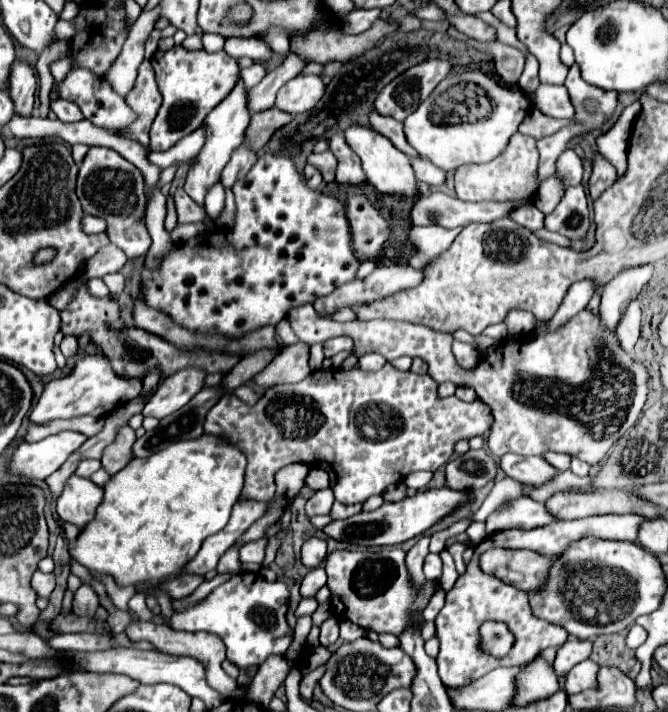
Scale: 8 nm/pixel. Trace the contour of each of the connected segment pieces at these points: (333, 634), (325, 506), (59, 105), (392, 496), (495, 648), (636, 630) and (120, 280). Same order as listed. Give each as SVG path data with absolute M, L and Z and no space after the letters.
M332 616L320 626L320 644L324 648L330 648L338 640L338 620Z
M330 488L318 490L312 494L312 498L308 498L305 509L308 516L327 515L330 513L330 508L334 504L334 494Z
M62 98L50 102L50 110L56 114L62 122L80 122L84 116L80 114L80 108L74 102L64 102Z
M396 482L390 488L386 488L382 496L384 496L386 502L400 502L406 496L406 484L404 482Z
M482 622L478 634L480 650L494 658L504 658L514 646L514 634L504 622Z
M634 624L634 626L630 628L630 632L628 632L626 644L628 644L628 646L634 650L634 648L638 648L640 644L644 644L644 640L646 640L646 630L644 630L642 626Z
M118 272L104 276L104 282L106 282L110 294L114 294L114 296L118 296L122 292L122 288L124 288L124 276L118 274Z

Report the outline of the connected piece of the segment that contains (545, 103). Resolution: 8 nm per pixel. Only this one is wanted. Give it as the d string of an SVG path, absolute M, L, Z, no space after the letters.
M540 84L534 92L536 96L536 108L550 116L550 118L572 118L574 108L570 104L568 90L564 86L554 84Z

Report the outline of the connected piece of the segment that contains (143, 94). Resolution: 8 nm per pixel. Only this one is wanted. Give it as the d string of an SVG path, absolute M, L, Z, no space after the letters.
M144 60L140 64L136 84L134 84L132 92L128 92L126 102L132 106L132 110L136 110L138 118L124 132L124 136L148 146L148 132L150 132L150 126L152 126L152 122L158 114L158 108L162 104L162 96L158 92L156 80L154 80L154 70L150 66L150 60Z

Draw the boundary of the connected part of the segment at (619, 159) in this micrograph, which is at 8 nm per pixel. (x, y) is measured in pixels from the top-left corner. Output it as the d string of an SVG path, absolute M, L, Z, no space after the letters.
M640 102L630 104L622 116L618 118L618 122L604 134L598 136L598 152L616 168L618 178L622 178L626 174L626 150L628 150L628 140L632 134L632 124L634 118L640 112Z

